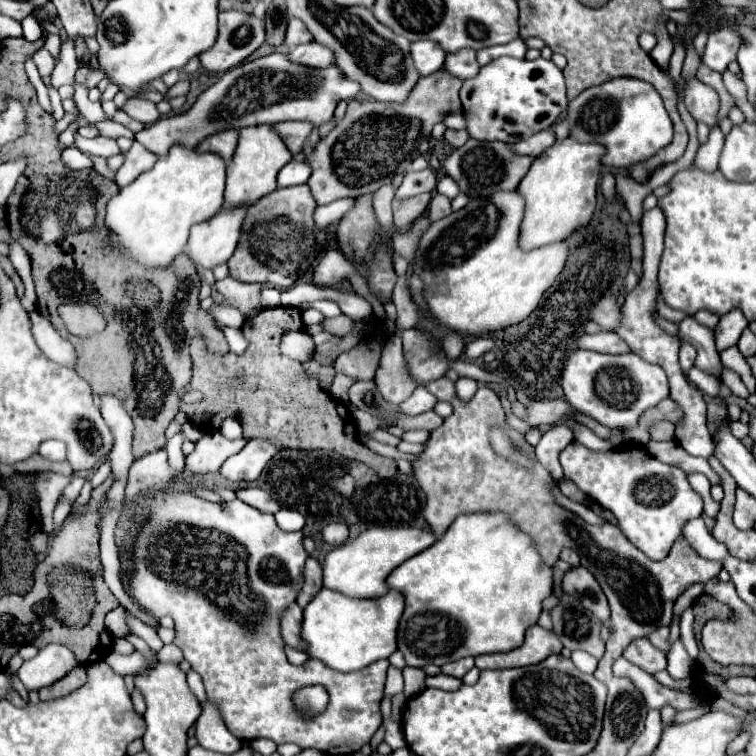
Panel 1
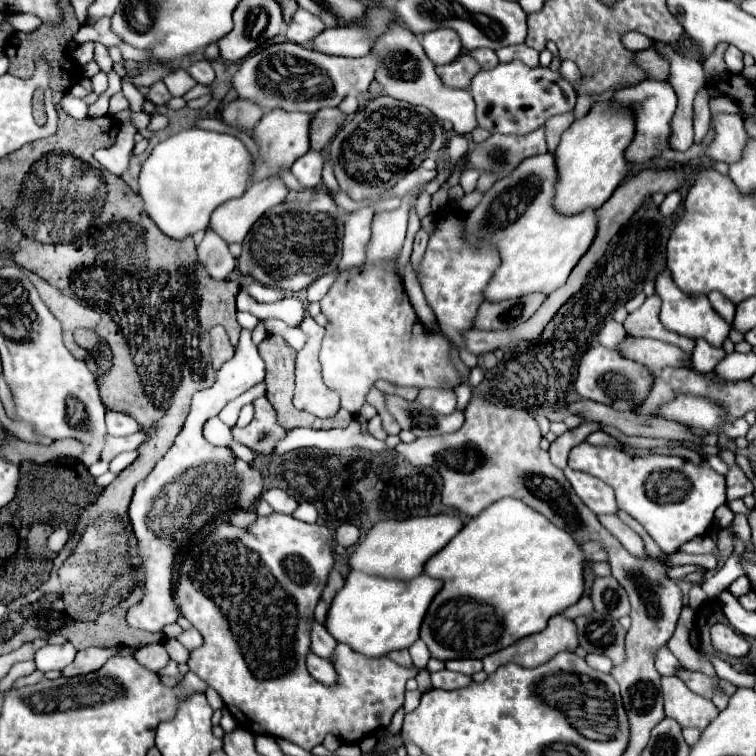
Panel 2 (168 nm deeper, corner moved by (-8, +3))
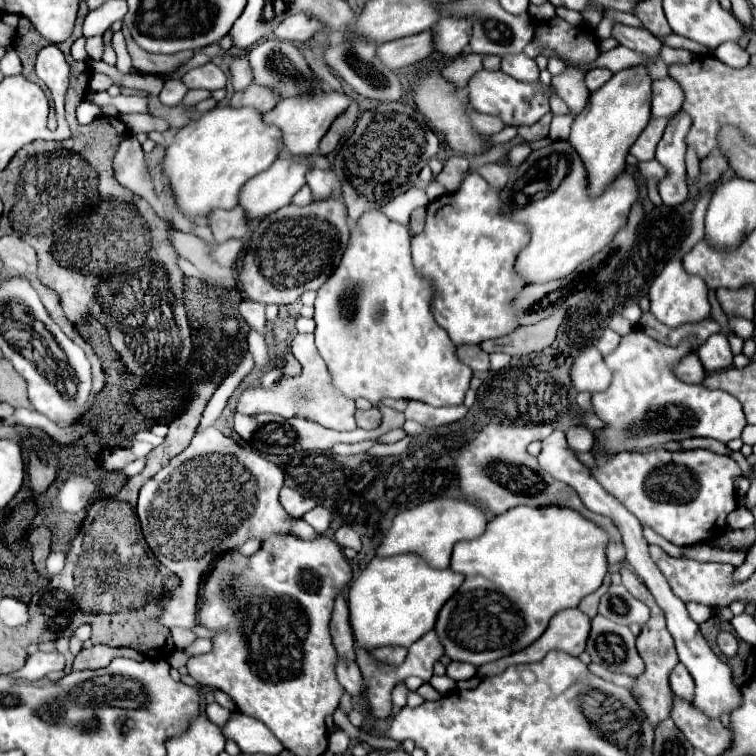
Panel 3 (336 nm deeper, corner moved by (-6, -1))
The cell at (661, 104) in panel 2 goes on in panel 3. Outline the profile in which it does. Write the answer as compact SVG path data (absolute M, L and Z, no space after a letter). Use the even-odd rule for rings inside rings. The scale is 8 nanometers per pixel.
M671 76L653 82L653 108L651 116L673 116L681 110L685 92Z

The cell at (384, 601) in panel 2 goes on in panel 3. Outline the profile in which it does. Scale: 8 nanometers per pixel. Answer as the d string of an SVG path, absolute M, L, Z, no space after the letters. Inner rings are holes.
M401 554L401 556L389 556L389 558L375 556L349 590L349 618L351 618L351 628L353 628L355 640L367 650L371 650L375 646L409 648L423 634L433 630L439 610L457 592L457 588L463 584L463 580L465 580L465 576L459 572L453 572L451 568L445 568L445 570L431 568L417 554Z

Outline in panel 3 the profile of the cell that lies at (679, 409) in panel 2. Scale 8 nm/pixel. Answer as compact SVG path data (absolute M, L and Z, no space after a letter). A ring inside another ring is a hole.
M635 330L625 334L619 346L605 356L605 362L613 370L613 382L605 392L591 394L591 404L597 418L605 422L605 438L599 434L597 442L607 454L645 450L693 436L709 436L723 444L741 438L747 420L735 396L703 388L701 384L685 384L675 376L675 364L693 352L695 338L685 338L679 346L667 346Z

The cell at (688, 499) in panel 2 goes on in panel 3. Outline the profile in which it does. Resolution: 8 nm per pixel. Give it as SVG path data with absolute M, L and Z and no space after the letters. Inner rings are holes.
M653 450L645 454L621 452L617 456L597 456L597 468L593 476L613 494L631 514L635 514L643 526L651 526L657 534L673 542L675 546L691 546L707 538L715 538L727 530L727 516L737 508L735 478L741 476L741 468L729 456L713 454L711 450Z

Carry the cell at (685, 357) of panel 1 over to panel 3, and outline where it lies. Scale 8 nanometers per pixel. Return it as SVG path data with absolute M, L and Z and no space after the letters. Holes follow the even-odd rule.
M713 334L709 336L697 350L697 356L701 358L707 372L719 372L731 366L733 354L729 350L729 342L725 334Z

